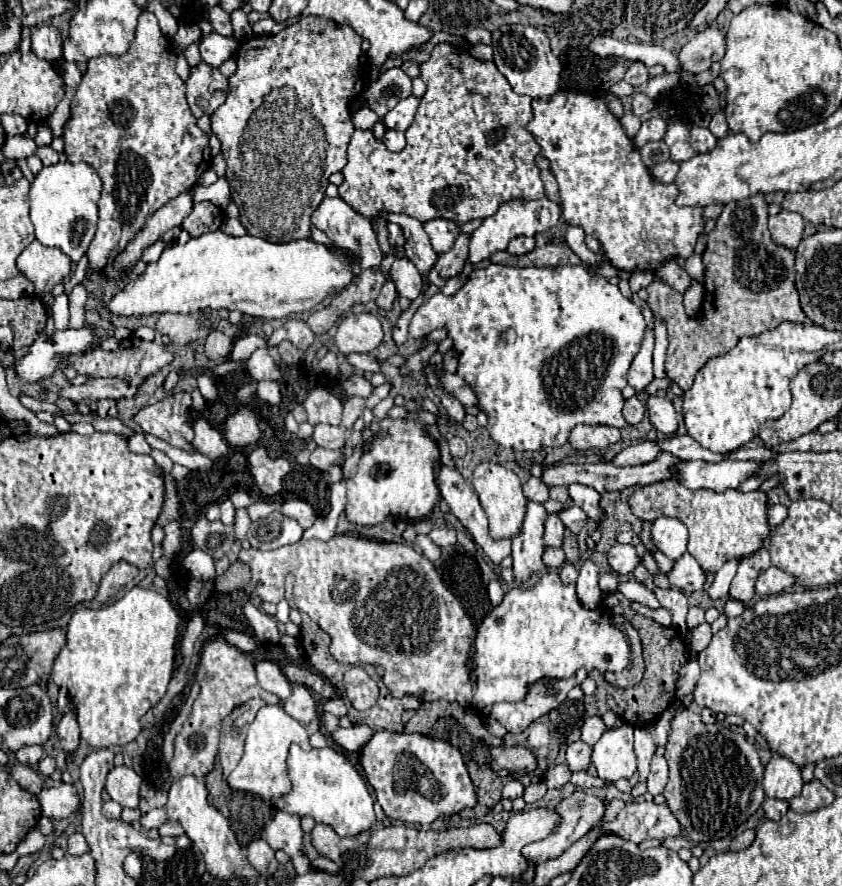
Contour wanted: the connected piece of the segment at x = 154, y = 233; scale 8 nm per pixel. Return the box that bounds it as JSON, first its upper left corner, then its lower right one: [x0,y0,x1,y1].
[103,190,193,278]

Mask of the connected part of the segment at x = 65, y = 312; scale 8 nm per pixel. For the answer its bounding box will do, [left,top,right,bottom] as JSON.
[53,292,69,328]

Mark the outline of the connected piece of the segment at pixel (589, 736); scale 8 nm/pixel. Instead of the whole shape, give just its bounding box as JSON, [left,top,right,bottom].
[581,716,607,746]

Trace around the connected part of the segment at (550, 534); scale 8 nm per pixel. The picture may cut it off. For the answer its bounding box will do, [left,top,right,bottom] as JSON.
[545,514,565,546]

